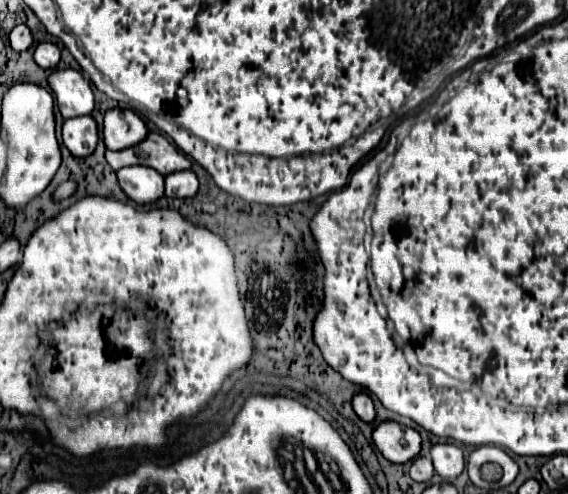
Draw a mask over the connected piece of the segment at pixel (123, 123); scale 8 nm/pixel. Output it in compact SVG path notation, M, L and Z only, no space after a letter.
M112 108L104 116L104 142L108 150L126 150L148 136L146 122L134 110Z

